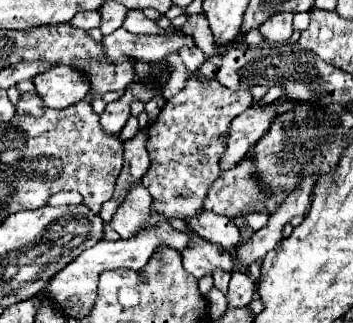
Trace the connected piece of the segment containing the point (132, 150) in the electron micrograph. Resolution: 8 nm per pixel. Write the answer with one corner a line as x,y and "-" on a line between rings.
148,122
144,130
138,130
136,138
130,138
130,140
124,144
124,168
122,168
120,178
118,178
118,182
116,182
114,196
112,196
112,200
104,202
104,206
102,206
102,210
100,210
100,216
104,218
104,222
110,222
112,214
116,212
116,206
124,200
124,194
126,194
128,188
130,188
128,182
140,180
140,178
144,176
144,172
148,170
150,158
148,158
148,152
146,152
146,142
148,142
150,126
152,126
152,122

